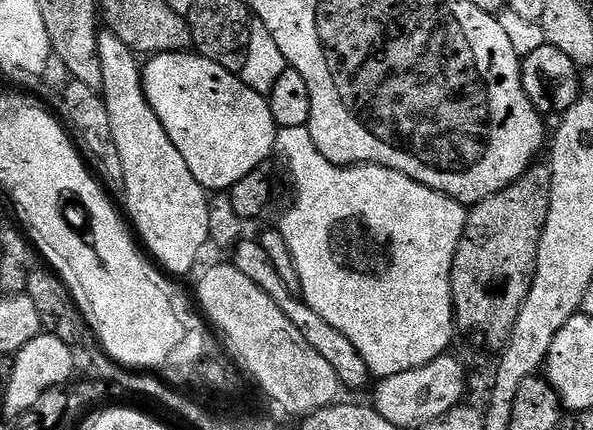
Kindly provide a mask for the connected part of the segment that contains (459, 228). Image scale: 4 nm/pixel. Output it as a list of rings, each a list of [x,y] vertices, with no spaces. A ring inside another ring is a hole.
[[[307,125],[302,127],[286,127],[276,135],[275,152],[280,153],[284,165],[288,168],[288,177],[292,180],[292,206],[278,222],[280,234],[290,247],[290,255],[294,255],[294,267],[298,267],[300,280],[299,296],[311,309],[318,311],[330,327],[338,327],[354,347],[358,347],[358,355],[366,359],[366,367],[373,378],[383,379],[390,375],[402,375],[402,371],[414,371],[418,367],[430,364],[434,359],[445,356],[449,352],[448,344],[454,334],[454,314],[452,311],[452,268],[454,255],[458,251],[458,243],[464,234],[468,222],[469,210],[450,199],[445,193],[434,191],[398,171],[388,169],[384,165],[335,165],[314,147],[314,139],[310,139]]]

